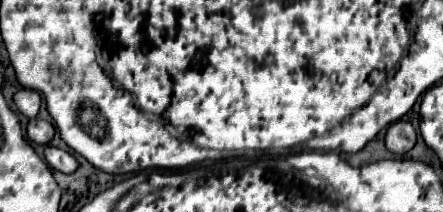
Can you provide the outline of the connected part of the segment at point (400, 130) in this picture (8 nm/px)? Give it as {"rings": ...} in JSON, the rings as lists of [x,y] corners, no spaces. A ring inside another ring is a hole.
{"rings":[[[394,122],[386,132],[386,148],[394,154],[408,154],[416,144],[416,130],[410,122]]]}

